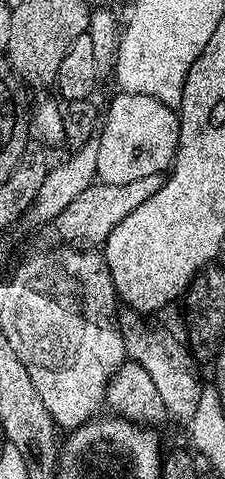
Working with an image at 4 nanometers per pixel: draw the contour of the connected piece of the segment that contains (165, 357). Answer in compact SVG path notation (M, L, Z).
M133 310L121 313L120 327L126 343L127 357L135 364L142 364L156 386L156 394L162 400L163 409L176 419L189 422L196 414L196 402L200 402L203 385L190 367L196 364L191 349L181 339L177 340L166 328L153 328L145 324L143 317Z

